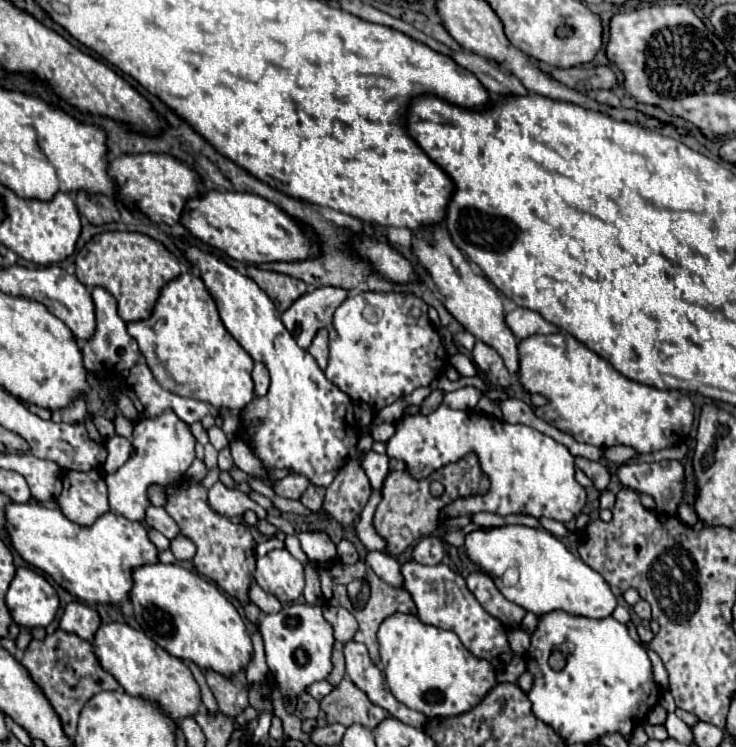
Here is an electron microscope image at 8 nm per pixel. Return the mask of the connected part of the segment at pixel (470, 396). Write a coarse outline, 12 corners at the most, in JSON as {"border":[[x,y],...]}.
{"border":[[474,386],[448,392],[444,404],[472,410],[482,392]]}

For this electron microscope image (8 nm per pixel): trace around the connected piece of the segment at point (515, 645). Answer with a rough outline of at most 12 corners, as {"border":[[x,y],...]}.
{"border":[[510,630],[508,642],[514,654],[526,654],[530,634]]}

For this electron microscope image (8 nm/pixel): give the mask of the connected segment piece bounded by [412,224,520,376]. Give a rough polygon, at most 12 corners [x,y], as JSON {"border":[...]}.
{"border":[[440,224],[412,236],[444,308],[512,376],[518,340],[498,292]]}

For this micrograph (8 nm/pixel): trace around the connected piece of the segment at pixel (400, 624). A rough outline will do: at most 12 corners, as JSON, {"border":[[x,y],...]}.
{"border":[[394,614],[378,630],[390,692],[428,718],[496,684],[454,632]]}

